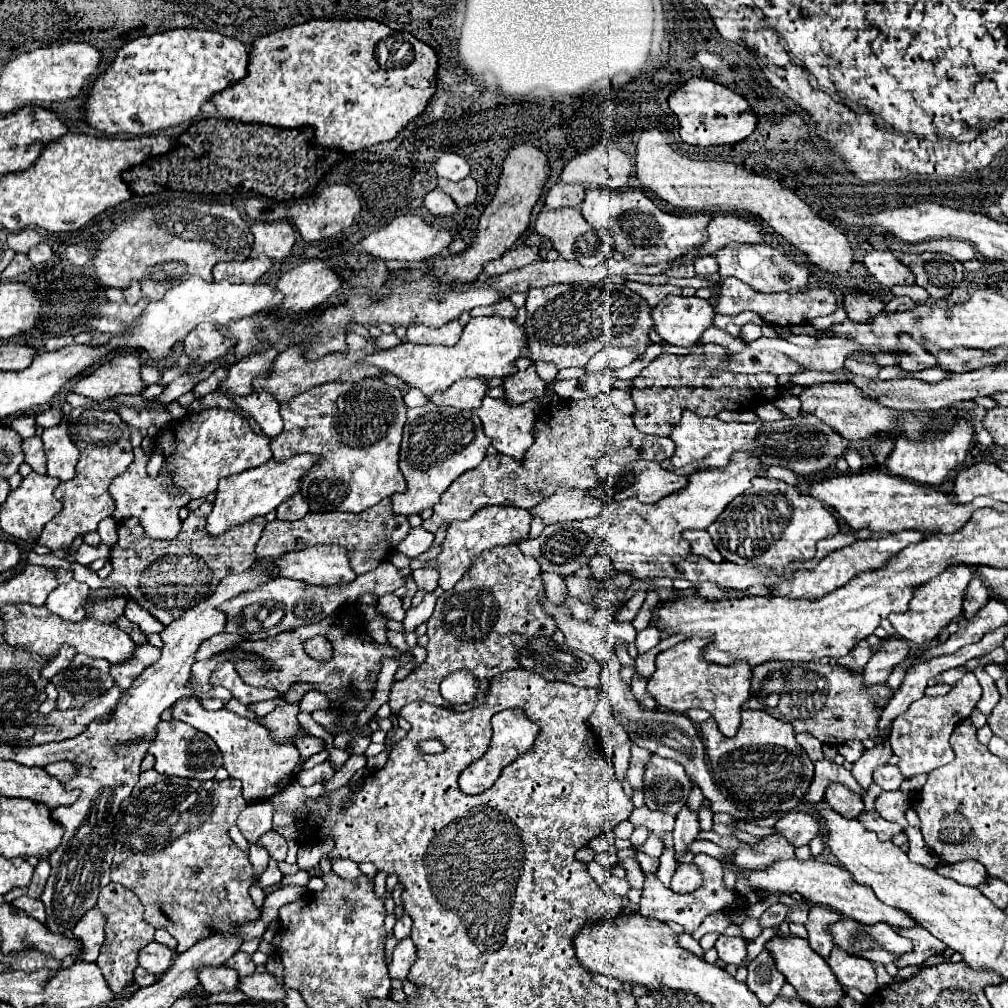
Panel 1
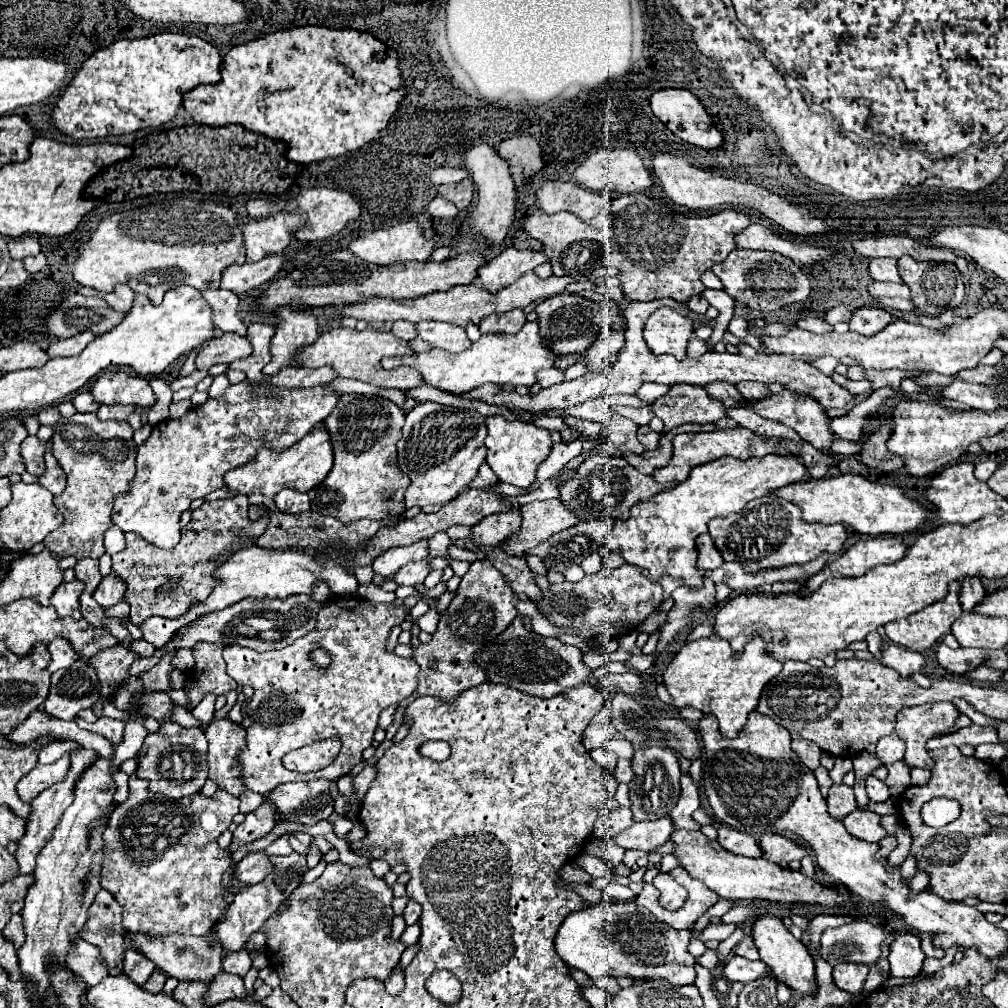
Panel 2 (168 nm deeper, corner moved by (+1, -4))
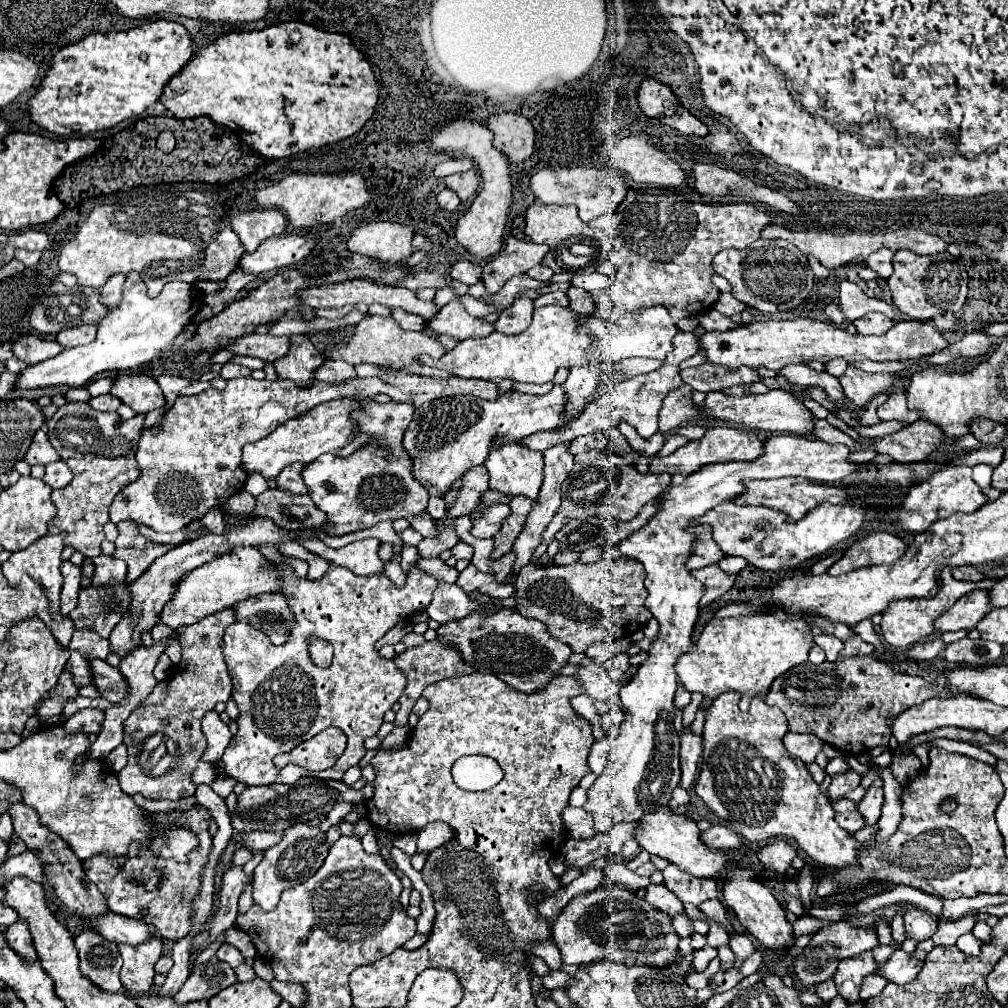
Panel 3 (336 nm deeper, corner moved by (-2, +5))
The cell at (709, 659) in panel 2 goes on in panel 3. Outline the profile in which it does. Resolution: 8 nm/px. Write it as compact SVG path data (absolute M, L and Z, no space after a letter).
M771 613L769 615L747 615L739 619L711 619L705 625L705 631L701 633L695 647L677 661L675 669L677 669L679 681L691 693L699 691L707 699L717 699L725 691L737 691L743 695L743 701L749 701L755 695L765 695L775 677L783 675L785 671L789 671L791 667L799 663L805 663L813 645L815 645L813 629L803 619L787 621Z

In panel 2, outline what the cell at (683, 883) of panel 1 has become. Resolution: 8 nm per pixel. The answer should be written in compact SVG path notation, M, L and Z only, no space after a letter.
M662 872L656 874L654 886L660 890L660 904L666 910L678 910L682 906L682 902L686 900L684 886L680 886L676 882L676 878L672 878L668 872L666 874L662 874Z

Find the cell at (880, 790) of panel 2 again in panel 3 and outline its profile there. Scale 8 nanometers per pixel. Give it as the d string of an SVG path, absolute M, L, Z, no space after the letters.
M869 787L861 803L857 805L857 811L863 815L865 825L875 825L881 817L881 807L883 807L883 789Z

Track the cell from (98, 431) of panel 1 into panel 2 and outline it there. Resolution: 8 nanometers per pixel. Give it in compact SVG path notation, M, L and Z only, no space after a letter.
M74 414L72 418L62 418L52 436L52 452L66 472L68 486L62 494L54 496L56 508L64 514L64 524L44 538L46 548L52 552L56 560L74 556L74 558L100 558L104 554L104 532L112 526L112 502L114 496L128 490L130 480L134 478L134 462L136 462L136 444L132 440L132 428L128 422L118 420L98 420L96 414Z

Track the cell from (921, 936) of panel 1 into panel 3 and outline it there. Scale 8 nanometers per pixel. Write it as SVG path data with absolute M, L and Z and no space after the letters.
M927 939L923 943L919 943L919 947L913 953L905 953L901 949L897 949L889 961L881 963L879 969L875 971L877 975L885 977L889 983L899 983L905 985L911 979L915 979L915 975L921 971L927 953L933 949L933 941Z

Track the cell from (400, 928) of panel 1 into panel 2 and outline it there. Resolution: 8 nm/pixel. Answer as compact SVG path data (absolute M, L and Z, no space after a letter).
M410 900L410 902L406 904L406 910L404 910L404 920L406 920L406 924L408 924L408 926L416 924L418 918L420 918L420 912L422 912L422 906L420 906L418 902Z

